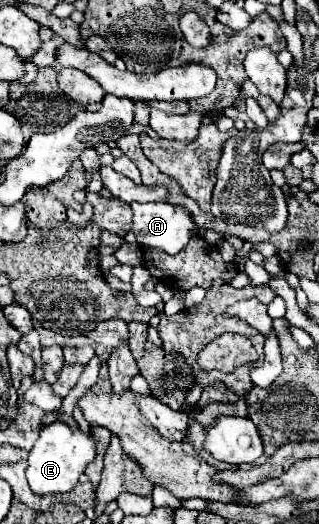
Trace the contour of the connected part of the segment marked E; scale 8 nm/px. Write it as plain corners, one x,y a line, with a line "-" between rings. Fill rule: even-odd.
63,420
53,422
51,426
45,426
35,442
35,446
29,452
29,468
27,468
27,480
35,494
57,494
57,492
69,492
89,462
95,458
95,438
93,432
81,432
71,430

